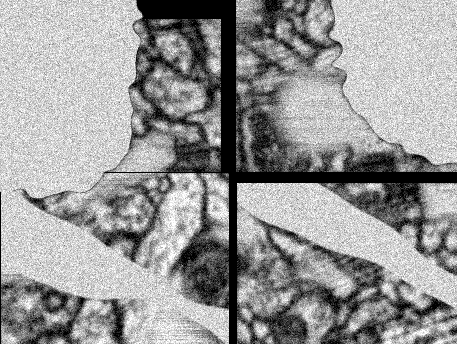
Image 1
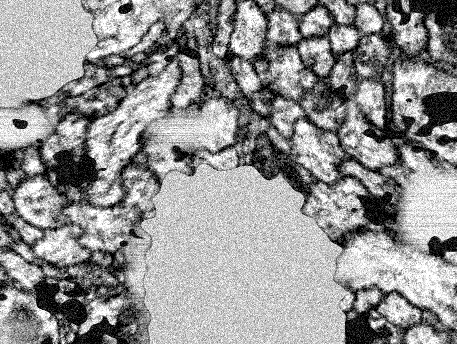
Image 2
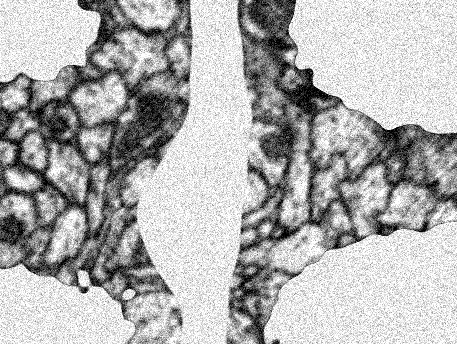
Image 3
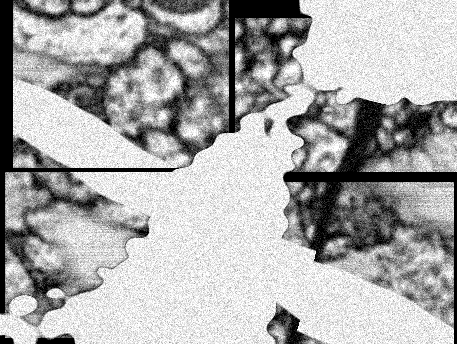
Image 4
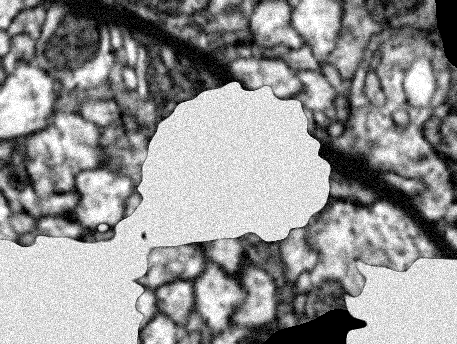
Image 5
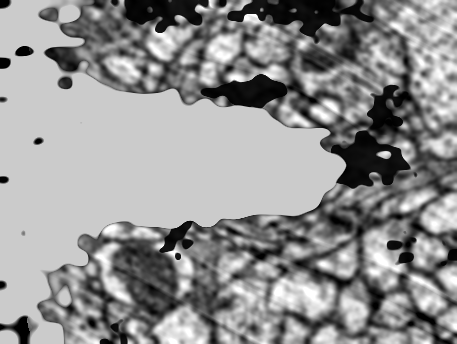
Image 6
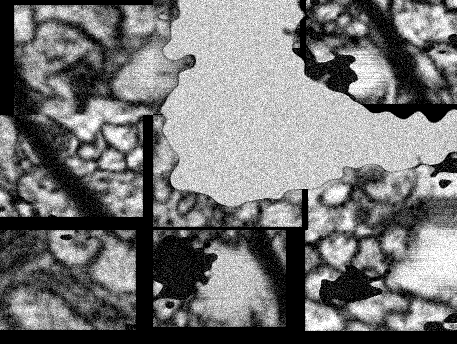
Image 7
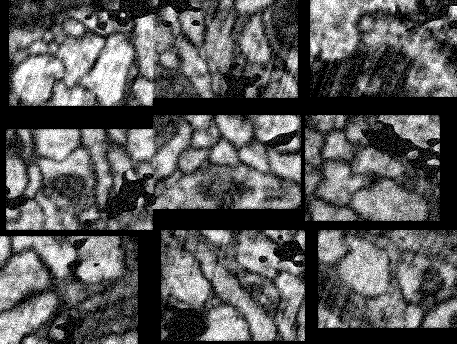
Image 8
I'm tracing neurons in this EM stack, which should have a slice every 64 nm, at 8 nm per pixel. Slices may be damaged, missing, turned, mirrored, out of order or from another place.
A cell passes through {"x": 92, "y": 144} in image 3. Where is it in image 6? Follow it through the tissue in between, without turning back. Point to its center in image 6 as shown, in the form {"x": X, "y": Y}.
{"x": 342, "y": 265}

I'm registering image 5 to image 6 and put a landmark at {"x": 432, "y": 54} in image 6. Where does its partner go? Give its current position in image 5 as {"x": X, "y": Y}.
{"x": 386, "y": 230}

